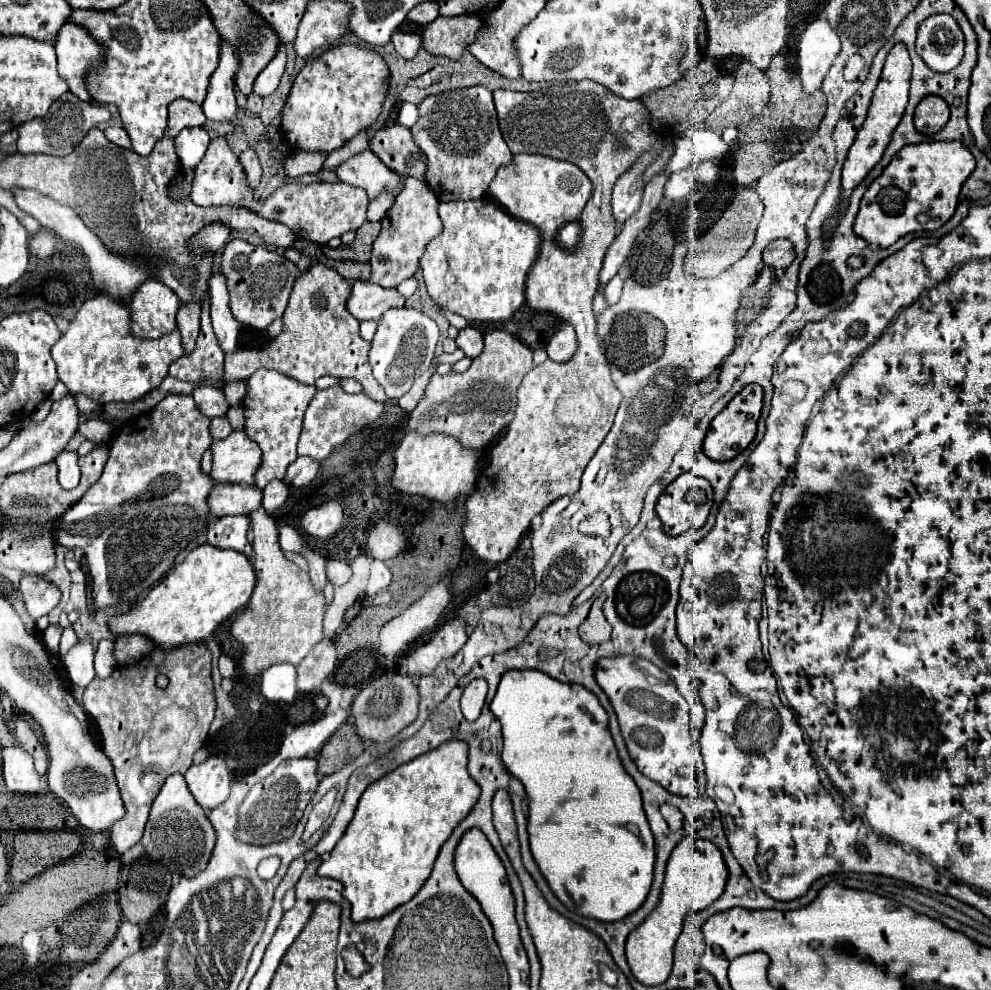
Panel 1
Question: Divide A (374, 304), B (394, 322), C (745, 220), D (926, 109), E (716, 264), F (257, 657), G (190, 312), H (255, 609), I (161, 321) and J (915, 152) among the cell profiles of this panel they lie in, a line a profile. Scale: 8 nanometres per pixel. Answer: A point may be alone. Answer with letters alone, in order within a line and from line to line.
A
B
C E
D
F H
G
I
J

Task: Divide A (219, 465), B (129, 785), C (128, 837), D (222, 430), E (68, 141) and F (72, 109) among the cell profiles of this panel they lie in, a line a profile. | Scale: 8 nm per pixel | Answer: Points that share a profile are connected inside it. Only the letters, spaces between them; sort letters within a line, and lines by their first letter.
A
B C
D
E F

